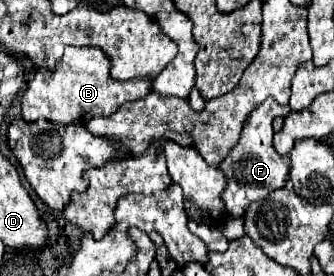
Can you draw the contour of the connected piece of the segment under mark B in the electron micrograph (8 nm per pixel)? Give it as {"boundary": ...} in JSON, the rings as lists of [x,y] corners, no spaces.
{"boundary":[[[65,47],[55,69],[39,69],[23,95],[23,121],[35,123],[47,119],[51,123],[87,123],[93,117],[109,117],[123,103],[145,97],[151,91],[151,77],[115,81],[109,73],[111,61],[99,47]]]}

